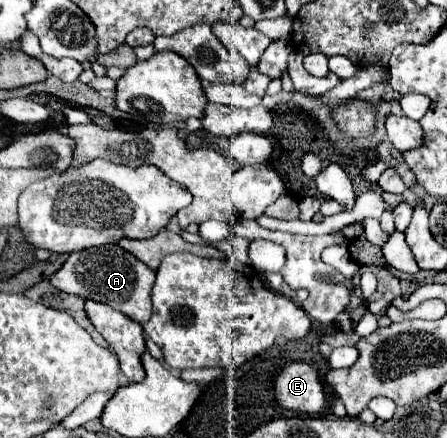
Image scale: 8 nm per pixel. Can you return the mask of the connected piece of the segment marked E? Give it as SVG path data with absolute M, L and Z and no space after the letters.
M292 361L282 367L274 377L274 395L276 403L290 411L324 413L330 407L318 371L304 361Z

